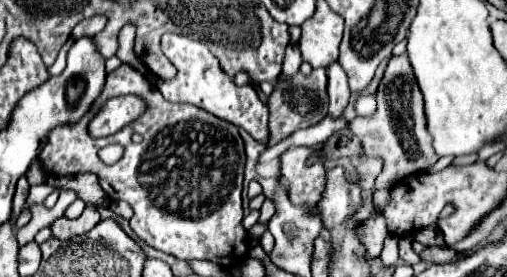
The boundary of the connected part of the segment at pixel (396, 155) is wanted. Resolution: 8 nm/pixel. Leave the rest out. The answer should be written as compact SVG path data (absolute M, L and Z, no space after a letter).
M408 55L392 57L384 77L376 91L376 113L370 117L354 117L348 127L350 131L362 141L364 153L368 157L380 157L384 161L382 173L376 177L374 191L386 189L398 181L398 177L406 177L410 173L420 173L432 167L438 157L432 147L432 135L426 127L426 111L424 111L424 99L422 91L418 87L416 75L412 71L412 65L408 61Z

